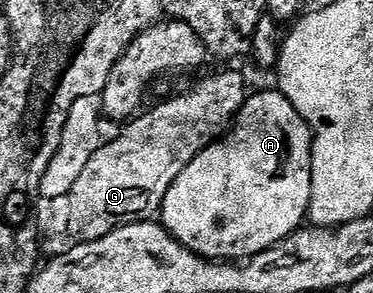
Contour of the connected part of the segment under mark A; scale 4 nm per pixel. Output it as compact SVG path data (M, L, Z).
M275 88L272 89L266 90L265 93L253 92L244 100L240 113L232 122L232 128L219 141L215 141L213 145L201 151L192 160L190 167L186 167L186 171L182 171L182 175L178 175L178 179L174 179L174 183L170 183L170 191L166 191L166 199L158 214L159 220L177 243L186 246L190 251L194 251L199 257L207 257L209 261L240 263L270 247L274 247L279 241L286 239L305 224L310 195L312 194L312 129L302 119L302 115L298 115L294 103L290 103L290 99L286 99L284 93Z

